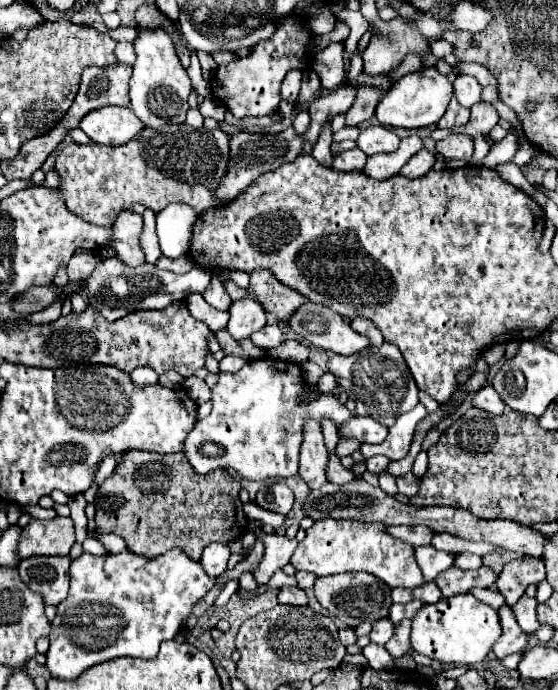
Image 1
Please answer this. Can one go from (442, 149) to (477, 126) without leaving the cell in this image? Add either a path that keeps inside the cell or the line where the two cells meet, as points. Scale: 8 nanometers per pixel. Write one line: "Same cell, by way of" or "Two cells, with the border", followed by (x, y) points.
Two cells, with the border (436, 141), (442, 140), (451, 134), (469, 136), (474, 144), (474, 154), (470, 164)

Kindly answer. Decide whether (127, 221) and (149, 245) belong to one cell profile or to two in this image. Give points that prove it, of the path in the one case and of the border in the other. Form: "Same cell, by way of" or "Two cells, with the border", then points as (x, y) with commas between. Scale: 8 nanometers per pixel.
Two cells, with the border (142, 216), (143, 229), (141, 235), (139, 236), (139, 244), (141, 250), (143, 250), (143, 252), (145, 253), (146, 261)

